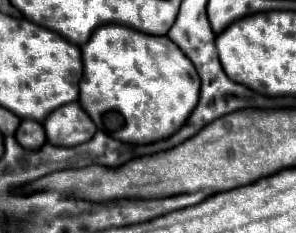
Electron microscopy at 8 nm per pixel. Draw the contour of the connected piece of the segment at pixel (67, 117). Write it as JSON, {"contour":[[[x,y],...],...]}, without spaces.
{"contour":[[[79,102],[67,104],[65,108],[57,108],[49,120],[43,124],[47,142],[59,148],[73,148],[85,144],[97,132],[95,124],[89,120],[87,112],[79,106]]]}

